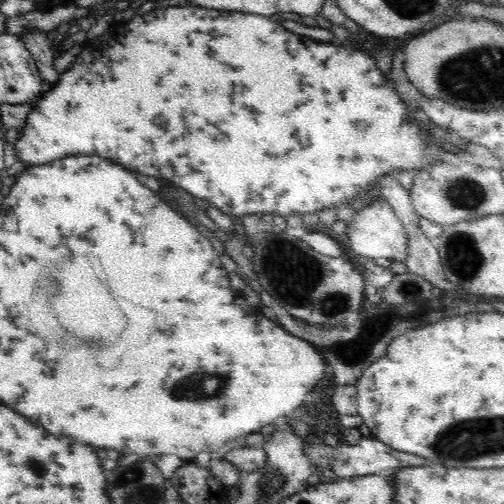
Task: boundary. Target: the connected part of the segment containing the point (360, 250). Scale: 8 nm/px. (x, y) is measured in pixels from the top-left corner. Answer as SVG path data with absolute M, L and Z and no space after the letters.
M379 198L361 211L356 211L351 225L346 228L346 232L349 237L349 247L354 250L355 254L360 254L367 260L386 258L386 260L406 262L406 258L408 258L406 229L394 212L394 208L390 206L385 198Z

